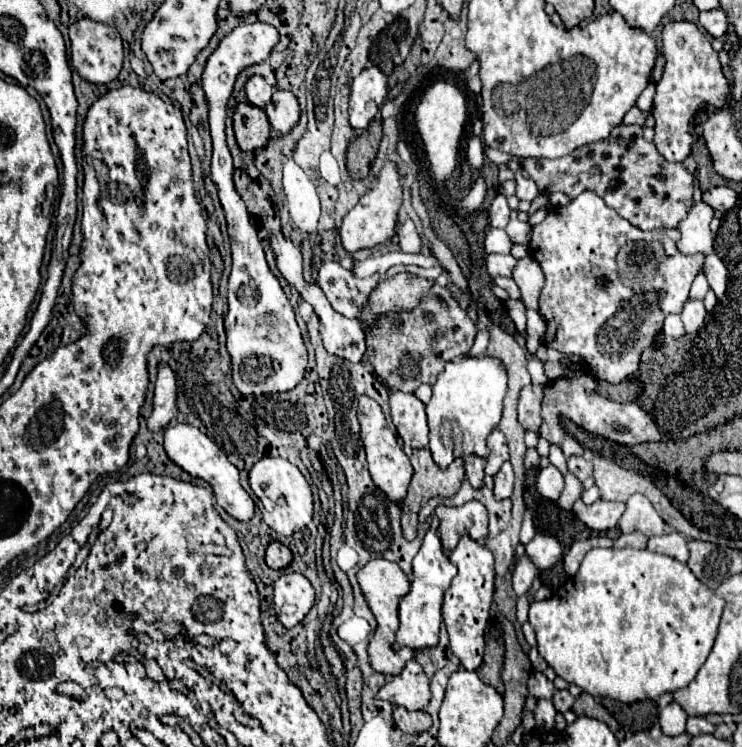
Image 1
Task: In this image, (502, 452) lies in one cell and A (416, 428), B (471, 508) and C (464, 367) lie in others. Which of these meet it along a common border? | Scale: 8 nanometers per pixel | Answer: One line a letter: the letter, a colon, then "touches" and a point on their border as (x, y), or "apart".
A: apart
B: apart
C: touches (486, 443)

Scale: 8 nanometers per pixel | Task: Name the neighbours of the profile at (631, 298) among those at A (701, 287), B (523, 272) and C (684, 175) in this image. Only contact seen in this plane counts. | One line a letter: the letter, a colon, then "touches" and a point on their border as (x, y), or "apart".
A: touches (692, 282)
B: touches (544, 278)
C: touches (620, 215)

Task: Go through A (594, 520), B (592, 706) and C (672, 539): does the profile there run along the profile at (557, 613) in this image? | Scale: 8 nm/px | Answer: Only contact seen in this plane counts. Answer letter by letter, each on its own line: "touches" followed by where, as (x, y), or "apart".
A: apart
B: touches (591, 695)
C: touches (666, 555)

